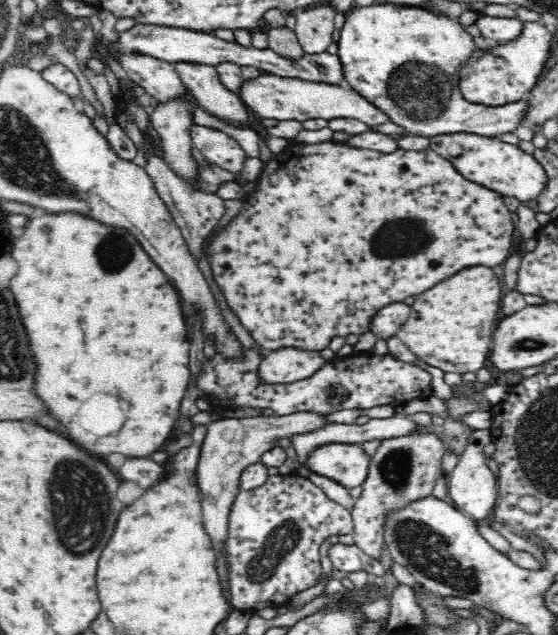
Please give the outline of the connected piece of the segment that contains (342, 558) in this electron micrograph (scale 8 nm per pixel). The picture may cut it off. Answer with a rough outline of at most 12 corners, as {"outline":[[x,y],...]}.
{"outline":[[332,544],[328,556],[343,572],[365,570],[370,577],[387,572],[379,560],[356,544]]}

